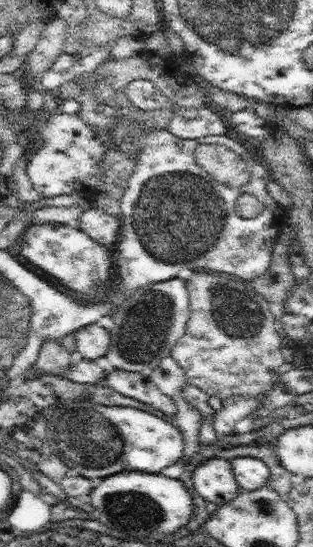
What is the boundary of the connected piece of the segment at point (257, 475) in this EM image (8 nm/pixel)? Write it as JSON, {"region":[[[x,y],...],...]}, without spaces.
{"region":[[[238,456],[230,462],[236,482],[242,490],[252,491],[269,483],[271,472],[262,460],[256,460],[250,456]]]}

